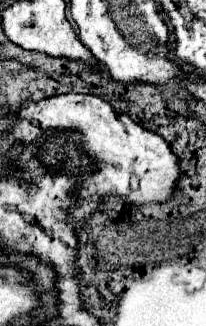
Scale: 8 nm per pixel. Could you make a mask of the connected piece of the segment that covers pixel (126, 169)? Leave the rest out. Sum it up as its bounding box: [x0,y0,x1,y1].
[20,96,182,210]

